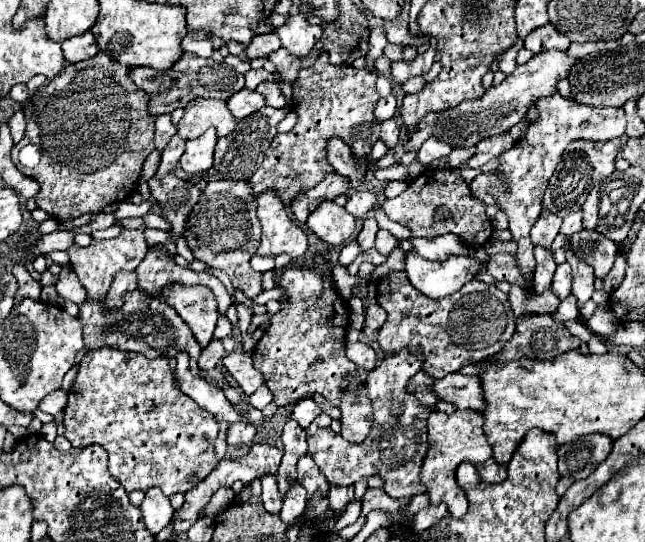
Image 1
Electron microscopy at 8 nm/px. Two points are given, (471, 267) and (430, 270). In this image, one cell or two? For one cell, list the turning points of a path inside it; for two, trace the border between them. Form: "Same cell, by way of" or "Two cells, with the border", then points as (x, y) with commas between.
Same cell, by way of (449, 273)

